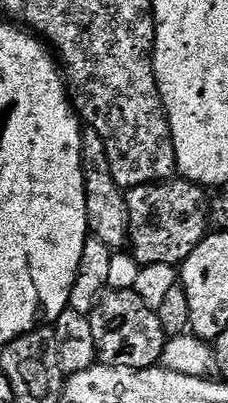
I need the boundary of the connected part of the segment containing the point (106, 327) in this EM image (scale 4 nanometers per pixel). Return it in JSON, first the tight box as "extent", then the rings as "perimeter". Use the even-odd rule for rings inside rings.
{"extent":[88,289,167,369],"perimeter":[[[132,289],[102,292],[88,318],[100,364],[116,369],[151,369],[160,362],[167,338],[157,318],[157,310],[147,307]]]}

